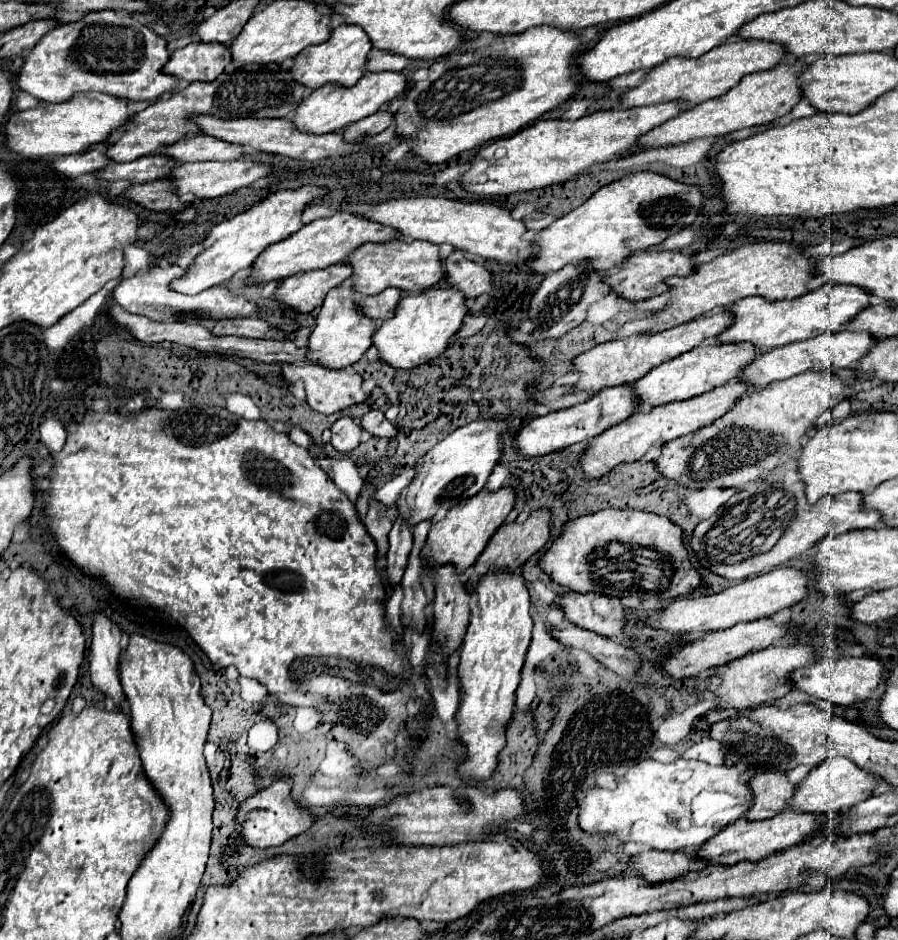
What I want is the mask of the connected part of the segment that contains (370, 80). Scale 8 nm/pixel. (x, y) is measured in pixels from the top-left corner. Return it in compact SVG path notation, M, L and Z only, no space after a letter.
M397 71L367 73L353 87L335 87L335 85L327 87L325 85L325 87L313 91L309 97L305 97L301 101L301 105L297 107L297 113L293 113L291 121L301 133L311 133L311 135L335 133L359 119L369 117L371 113L377 113L383 105L387 105L391 99L399 97L405 89L407 89L407 81L405 81L403 73L397 73Z

